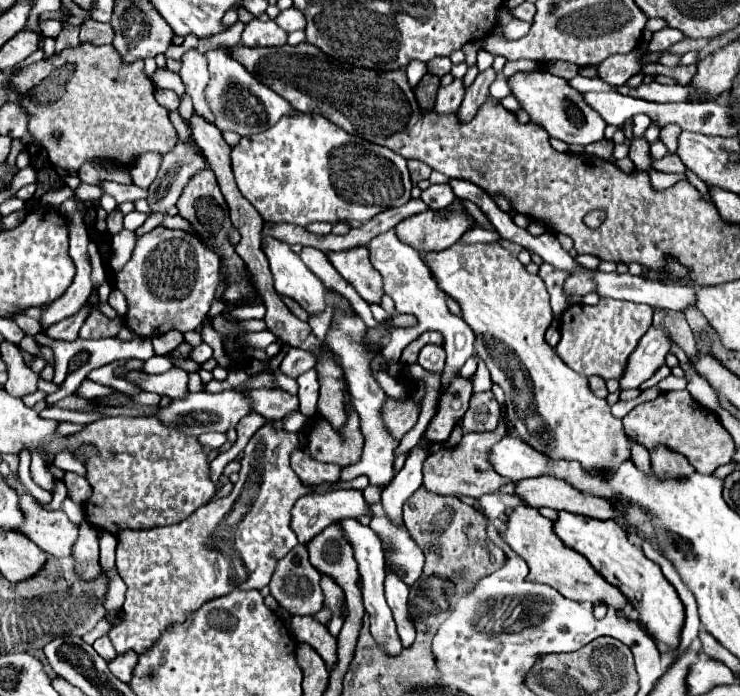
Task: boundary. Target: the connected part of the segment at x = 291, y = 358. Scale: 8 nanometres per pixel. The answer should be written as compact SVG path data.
M289 349L289 353L285 355L279 371L297 379L301 373L309 371L315 365L317 365L317 355L315 353L303 351L303 349Z

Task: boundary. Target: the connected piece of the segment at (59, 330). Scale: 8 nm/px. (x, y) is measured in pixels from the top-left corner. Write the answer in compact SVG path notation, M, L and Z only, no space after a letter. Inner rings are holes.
M85 305L79 313L45 329L45 335L51 339L59 339L59 341L75 341L75 339L79 339L79 327L83 325L87 315L89 315L89 305Z

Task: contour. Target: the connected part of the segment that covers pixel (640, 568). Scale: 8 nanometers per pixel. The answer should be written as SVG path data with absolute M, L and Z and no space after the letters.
M559 511L557 521L553 523L553 531L561 541L565 541L567 547L581 553L597 569L597 573L603 575L605 581L621 589L621 593L639 613L639 623L649 631L649 635L655 639L657 645L665 645L671 651L679 649L681 631L685 623L685 605L677 599L677 591L663 577L659 565L649 561L643 555L641 547L629 543L627 533L617 521L613 519L599 521L599 519L589 519L585 515Z

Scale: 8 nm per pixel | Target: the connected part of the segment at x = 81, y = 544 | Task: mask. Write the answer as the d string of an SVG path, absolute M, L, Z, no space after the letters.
M83 521L79 528L79 537L72 549L77 573L81 579L95 579L99 575L99 543L95 529Z

